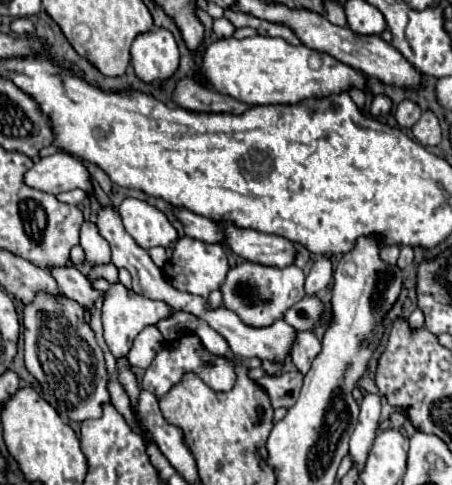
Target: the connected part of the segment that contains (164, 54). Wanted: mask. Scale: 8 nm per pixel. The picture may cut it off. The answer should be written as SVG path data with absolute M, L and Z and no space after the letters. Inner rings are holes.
M154 27L140 33L130 49L130 63L146 83L160 83L178 69L178 45L168 29Z

